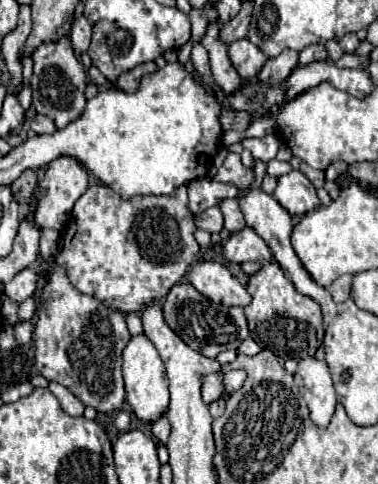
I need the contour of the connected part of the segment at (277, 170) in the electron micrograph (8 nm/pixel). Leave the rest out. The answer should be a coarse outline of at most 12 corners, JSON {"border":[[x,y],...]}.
{"border":[[277,159],[267,163],[267,173],[273,177],[289,173],[291,163]]}

